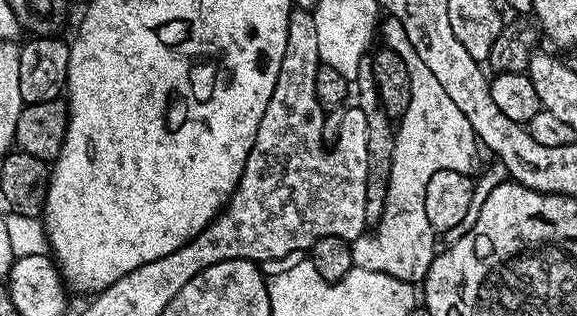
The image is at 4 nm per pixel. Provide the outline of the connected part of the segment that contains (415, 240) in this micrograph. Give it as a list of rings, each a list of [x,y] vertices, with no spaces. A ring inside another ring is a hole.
[[[389,16],[384,19],[384,45],[394,50],[407,64],[411,84],[411,104],[399,119],[395,130],[395,153],[391,162],[391,180],[388,181],[387,200],[383,216],[374,230],[352,241],[353,265],[367,271],[383,272],[404,282],[422,283],[437,255],[437,233],[429,224],[425,212],[425,195],[430,177],[440,169],[472,175],[477,166],[479,139],[467,116],[459,112],[459,104],[443,92],[443,84],[435,80],[431,68],[419,60],[419,52],[411,48],[403,24]],[[387,19],[387,20],[386,20]],[[373,233],[373,234],[372,234]]]

